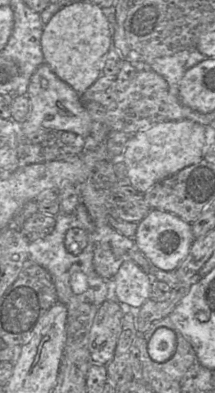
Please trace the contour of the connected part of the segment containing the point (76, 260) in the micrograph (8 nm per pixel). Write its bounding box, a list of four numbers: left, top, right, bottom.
[29,204,135,322]

